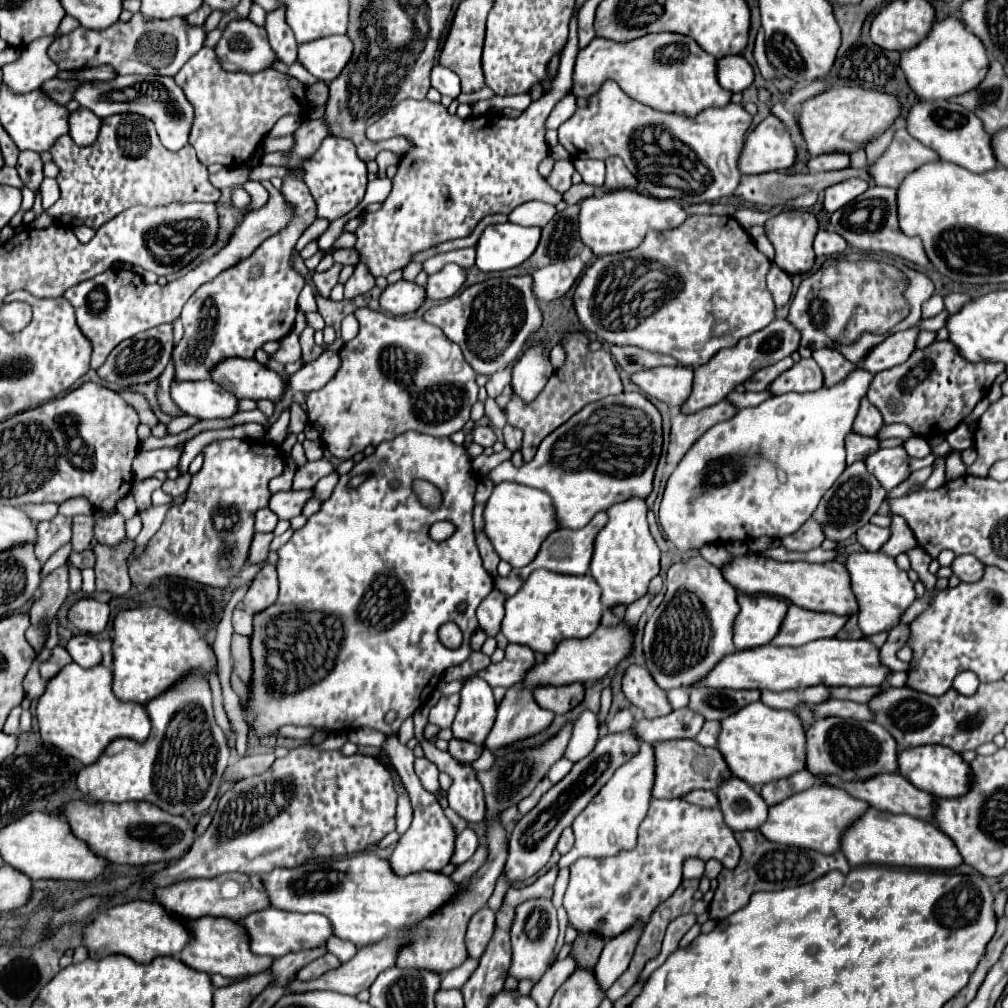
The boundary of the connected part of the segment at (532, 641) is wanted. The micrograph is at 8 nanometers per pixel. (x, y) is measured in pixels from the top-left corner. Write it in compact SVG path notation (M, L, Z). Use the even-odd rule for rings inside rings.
M533 571L521 589L505 599L505 617L501 633L509 643L527 645L529 649L549 655L563 639L585 639L601 621L601 587L589 573L561 575L553 571Z

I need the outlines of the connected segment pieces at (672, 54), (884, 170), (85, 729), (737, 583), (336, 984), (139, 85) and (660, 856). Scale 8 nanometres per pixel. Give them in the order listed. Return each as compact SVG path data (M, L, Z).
M651 33L637 41L629 41L629 45L617 45L595 37L589 47L577 55L571 93L575 97L589 97L605 79L613 79L629 97L653 109L695 117L707 107L723 107L729 103L731 93L717 83L715 63L717 59L705 53L691 37L679 37L677 33Z
M901 127L895 131L891 145L881 153L881 157L877 157L867 167L867 173L875 185L897 189L907 173L937 159L939 157L933 151L925 149L925 145L921 145L919 141L913 141L913 137L909 137L909 133L905 133L905 129Z
M71 663L63 667L63 671L47 683L45 693L37 703L41 737L67 755L79 759L83 765L93 765L103 755L107 745L119 737L143 743L151 731L145 705L123 703L115 697L111 685L113 673L103 665L81 669L77 663Z
M749 553L743 557L733 557L729 563L725 563L721 567L721 573L729 585L733 585L737 591L741 591L745 595L767 593L767 595L789 599L793 605L803 607L803 609L829 611L829 613L837 613L837 615L855 615L859 611L851 585L849 585L849 573L847 573L845 565L839 561L781 563L781 561L775 561L769 557Z
M399 937L383 939L377 945L375 943L367 945L367 947L359 949L353 959L349 959L347 963L341 963L337 969L331 969L331 971L323 973L317 979L311 979L311 981L293 979L293 981L289 981L287 987L285 987L285 993L307 993L307 991L315 991L315 989L329 989L329 991L337 991L337 993L345 993L345 995L357 995L359 991L369 989L381 971L385 971L385 969L389 969L389 967L395 965L397 949L401 945L403 945L403 941Z
M117 75L111 81L93 81L93 83L81 85L81 89L75 89L73 99L81 107L93 111L97 117L109 117L113 113L141 113L143 117L149 117L155 123L155 129L163 147L169 151L179 151L189 141L193 107L189 107L189 101L181 93L173 77Z
M652 798L647 817L639 827L635 849L621 851L613 857L579 859L569 867L569 887L563 901L569 925L577 933L593 933L603 939L625 933L637 921L647 925L655 907L671 897L681 885L683 863L689 857L701 861L717 859L727 869L737 867L741 849L733 831L725 825L721 809L689 805L684 798Z

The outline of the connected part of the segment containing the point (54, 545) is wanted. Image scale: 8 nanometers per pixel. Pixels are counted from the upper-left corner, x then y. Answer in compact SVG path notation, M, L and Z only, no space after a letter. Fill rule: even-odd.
M55 515L55 519L39 523L39 541L35 545L39 563L45 563L67 541L71 541L71 517Z

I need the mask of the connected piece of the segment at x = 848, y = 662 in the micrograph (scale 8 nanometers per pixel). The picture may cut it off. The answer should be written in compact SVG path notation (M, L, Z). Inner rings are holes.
M817 639L803 647L777 647L763 645L757 649L745 649L725 655L705 677L701 677L691 687L713 687L713 689L769 689L769 691L789 691L805 689L811 685L829 687L863 687L881 685L889 675L879 661L879 649L865 639Z

